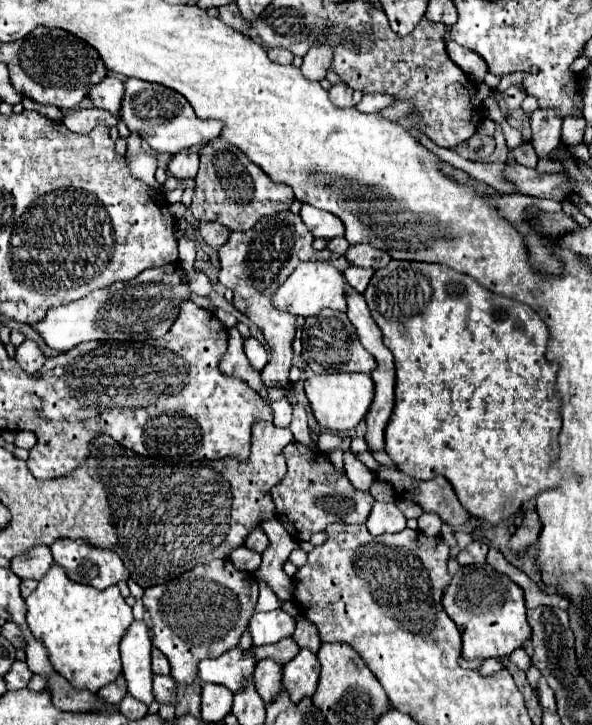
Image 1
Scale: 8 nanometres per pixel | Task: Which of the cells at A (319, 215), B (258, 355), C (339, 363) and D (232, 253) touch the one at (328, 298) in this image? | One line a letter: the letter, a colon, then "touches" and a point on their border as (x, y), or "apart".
A: apart
B: apart
C: touches (326, 308)
D: touches (286, 279)

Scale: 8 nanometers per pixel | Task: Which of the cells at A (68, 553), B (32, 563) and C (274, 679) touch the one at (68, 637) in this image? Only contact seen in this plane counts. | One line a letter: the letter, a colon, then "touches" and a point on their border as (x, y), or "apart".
A: touches (81, 582)
B: touches (47, 572)
C: apart

